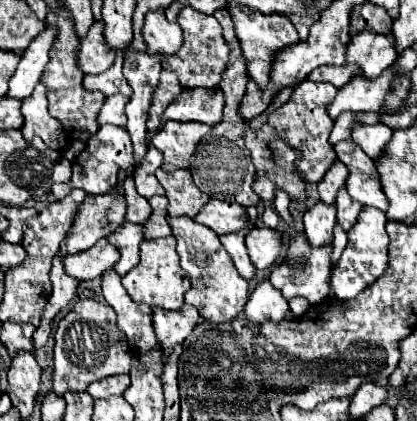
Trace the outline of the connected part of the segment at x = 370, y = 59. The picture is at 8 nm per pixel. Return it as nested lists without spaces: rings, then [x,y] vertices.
[[[375,32],[355,34],[351,38],[351,42],[347,46],[347,54],[345,54],[345,64],[357,64],[359,66],[357,76],[365,76],[369,80],[375,80],[377,76],[381,76],[381,72],[385,68],[389,68],[395,60],[397,60],[397,52],[393,52],[393,36],[389,36],[389,34],[377,36]]]

